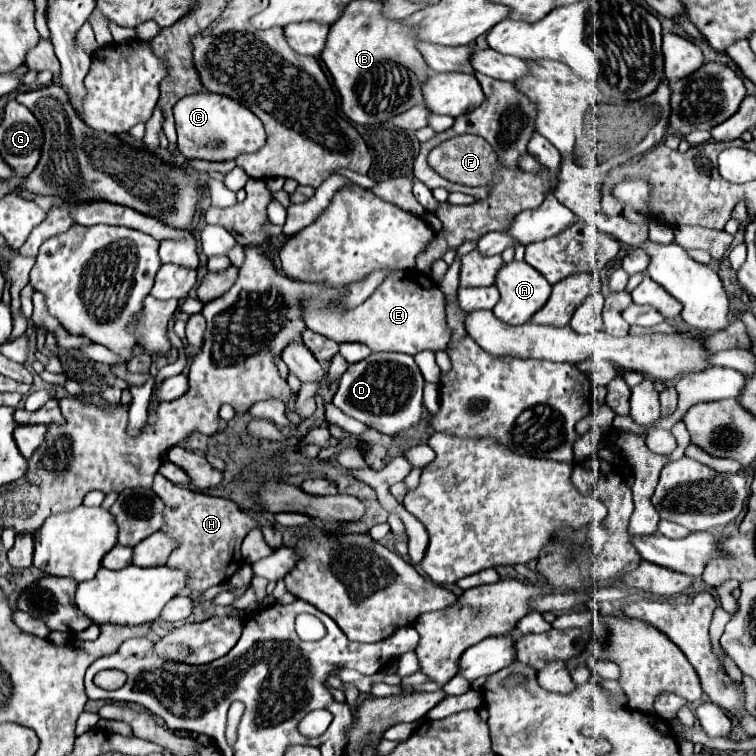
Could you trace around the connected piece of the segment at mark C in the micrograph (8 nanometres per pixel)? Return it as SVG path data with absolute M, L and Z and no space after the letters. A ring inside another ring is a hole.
M199 92L181 98L173 106L175 126L177 126L177 146L185 158L197 160L235 160L241 154L255 152L265 144L265 130L261 120L237 100L221 94Z

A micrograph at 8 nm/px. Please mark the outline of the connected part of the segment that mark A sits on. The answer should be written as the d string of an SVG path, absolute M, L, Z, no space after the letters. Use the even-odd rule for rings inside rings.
M517 260L501 266L501 270L497 272L497 278L495 278L495 286L499 288L501 298L495 304L493 314L511 326L525 324L541 306L545 306L545 302L551 294L551 284L535 268L531 268L527 262L517 262Z

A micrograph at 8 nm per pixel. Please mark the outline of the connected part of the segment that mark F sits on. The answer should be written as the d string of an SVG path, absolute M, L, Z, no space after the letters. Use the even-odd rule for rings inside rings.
M463 134L465 138L451 138L449 142L433 148L429 152L429 166L437 172L443 174L443 178L457 182L457 184L471 184L471 186L489 186L489 198L487 200L479 200L471 206L455 206L449 202L439 204L437 208L437 218L443 222L443 234L437 234L431 244L417 256L417 264L415 268L421 272L431 272L431 266L435 260L439 260L447 250L461 246L467 240L477 240L481 238L485 232L491 230L505 230L509 226L509 222L523 210L535 210L537 206L541 206L545 192L551 190L555 186L555 176L545 170L543 174L533 174L533 172L523 172L519 168L501 168L497 164L497 156L491 150L491 146L477 136L471 134Z

